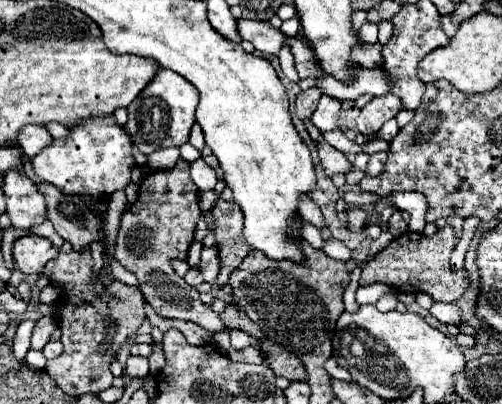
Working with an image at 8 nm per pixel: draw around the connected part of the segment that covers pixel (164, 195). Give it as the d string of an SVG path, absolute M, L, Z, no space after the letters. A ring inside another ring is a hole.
M180 158L172 170L156 170L142 180L136 204L132 204L132 208L122 214L122 226L118 232L114 256L126 270L138 276L140 290L148 304L158 312L158 316L188 320L206 328L208 332L222 332L228 328L222 324L220 316L200 300L198 290L186 284L170 264L172 258L188 258L198 220L198 186L190 178L190 164Z

